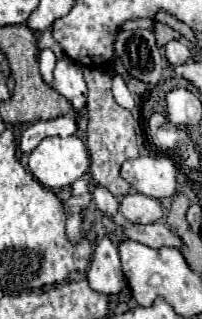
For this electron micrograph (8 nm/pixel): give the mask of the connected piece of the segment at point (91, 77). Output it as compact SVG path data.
M83 68L85 82L89 86L89 96L87 96L87 116L89 116L89 126L87 126L87 146L91 152L91 174L93 182L99 182L105 186L113 196L121 198L129 192L129 184L121 178L119 166L127 158L137 158L139 148L137 148L137 138L135 138L135 122L133 114L125 108L121 108L112 94L112 78L109 74L101 70L91 70Z

